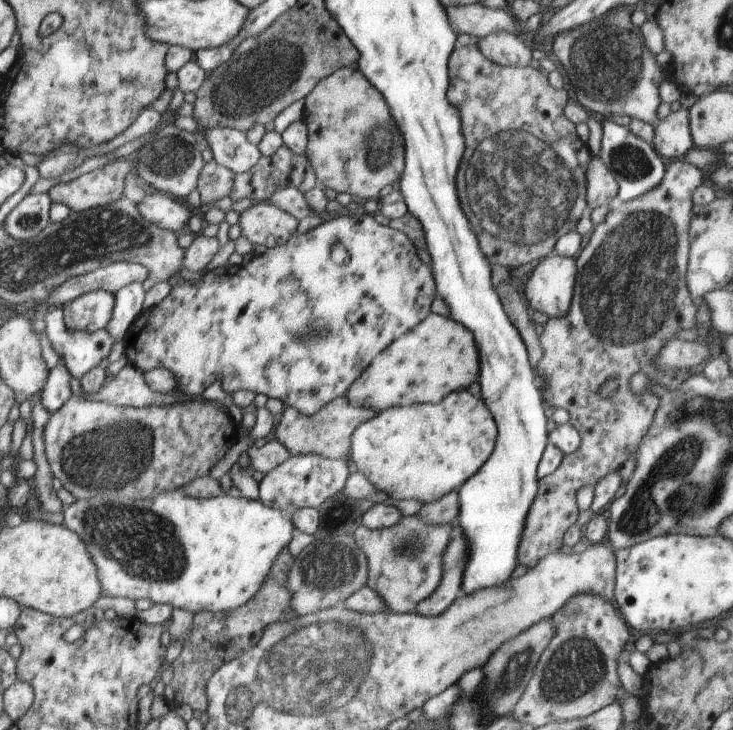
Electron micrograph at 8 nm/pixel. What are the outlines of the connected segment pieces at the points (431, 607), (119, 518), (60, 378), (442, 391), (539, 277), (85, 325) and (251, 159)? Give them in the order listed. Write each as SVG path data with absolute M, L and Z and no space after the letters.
M458 521L452 526L455 531L455 538L447 547L443 555L443 576L436 591L417 605L416 613L424 617L436 617L444 614L448 608L462 595L460 592L464 566L468 558L468 548L464 542Z
M126 486L126 490L120 490L120 492L118 490L96 490L96 492L100 492L100 494L94 494L94 498L91 496L89 499L76 500L71 506L67 506L62 514L64 516L63 526L68 527L69 530L72 530L84 540L92 558L94 558L94 562L96 562L102 597L128 598L134 602L140 598L147 598L153 604L171 605L174 609L183 609L192 614L238 609L240 606L247 604L258 593L278 554L288 547L293 536L294 526L291 520L286 520L280 510L266 507L261 501L248 500L242 497L234 498L234 496L228 494L196 499L182 493L182 489L165 491L155 496L143 498L143 494L126 494L128 486Z
M62 353L58 356L59 363L49 370L42 392L41 402L49 413L56 413L73 396L73 378L62 359Z
M430 314L410 330L410 334L402 334L386 346L344 396L349 406L378 412L390 406L408 406L412 402L440 402L448 392L468 388L476 376L478 352L472 332L452 318Z
M550 254L545 257L534 271L527 274L523 295L531 311L540 311L549 318L562 317L567 314L569 304L572 303L573 290L577 280L577 263L571 257Z
M98 290L63 306L63 322L68 331L94 333L107 328L115 306L115 294Z
M215 127L206 129L213 158L221 166L228 168L232 175L250 171L263 156L256 145L247 140L246 134L234 128Z

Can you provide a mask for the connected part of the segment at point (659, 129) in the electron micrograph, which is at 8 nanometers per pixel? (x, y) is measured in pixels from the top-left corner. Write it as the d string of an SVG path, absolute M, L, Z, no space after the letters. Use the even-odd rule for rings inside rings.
M676 110L654 125L653 148L664 158L683 159L694 148L689 110Z

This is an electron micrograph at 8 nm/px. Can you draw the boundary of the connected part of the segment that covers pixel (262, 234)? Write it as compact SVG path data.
M256 203L240 214L238 225L252 245L268 247L281 246L296 234L299 221L293 216L278 209L271 203Z

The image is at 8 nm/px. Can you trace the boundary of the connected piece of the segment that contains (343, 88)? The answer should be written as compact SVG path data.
M343 67L326 76L305 100L302 120L309 131L305 154L314 168L319 186L331 188L336 193L358 196L366 202L379 199L380 191L386 185L401 178L405 168L402 138L384 98L355 67Z

